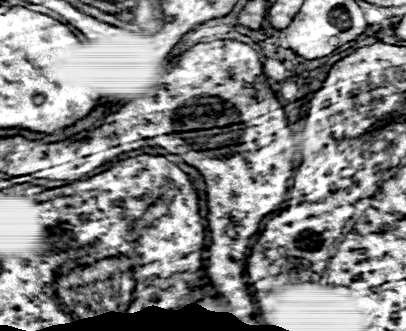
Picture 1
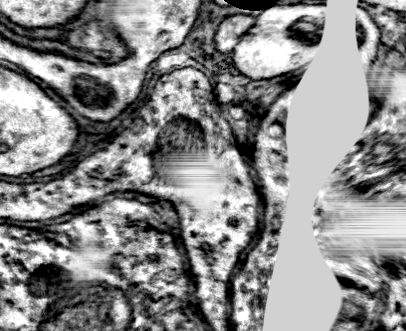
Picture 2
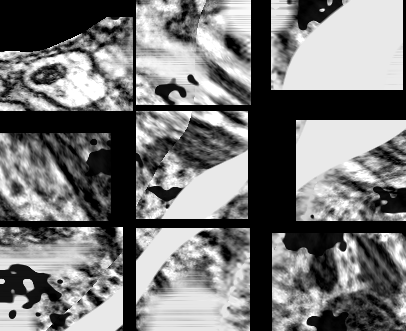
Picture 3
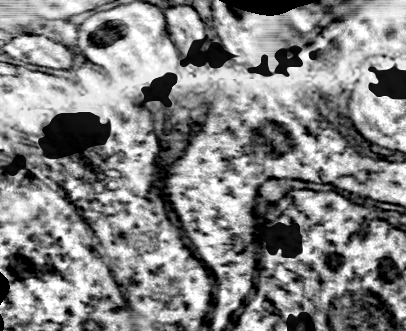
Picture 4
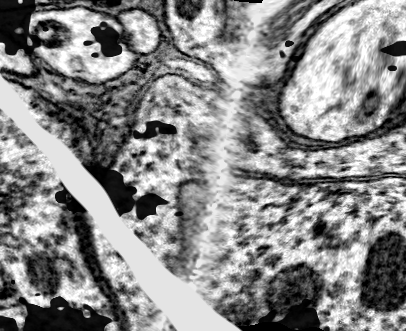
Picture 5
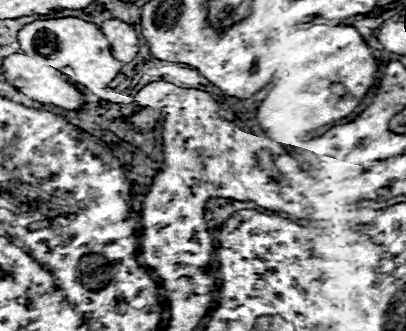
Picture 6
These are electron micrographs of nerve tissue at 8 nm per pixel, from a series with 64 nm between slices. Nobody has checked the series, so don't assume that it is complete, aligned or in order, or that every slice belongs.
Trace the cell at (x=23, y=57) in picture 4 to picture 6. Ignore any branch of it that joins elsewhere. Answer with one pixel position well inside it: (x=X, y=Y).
(x=33, y=77)

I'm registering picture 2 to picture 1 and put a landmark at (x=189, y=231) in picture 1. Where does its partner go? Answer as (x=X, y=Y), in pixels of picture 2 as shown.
(x=168, y=262)

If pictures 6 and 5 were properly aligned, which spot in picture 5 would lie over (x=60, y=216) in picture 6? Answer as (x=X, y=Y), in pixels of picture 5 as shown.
(x=6, y=202)

